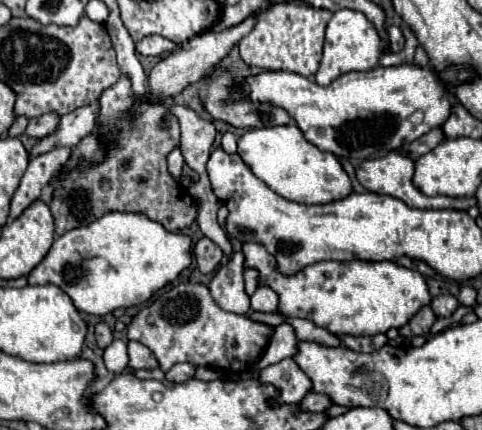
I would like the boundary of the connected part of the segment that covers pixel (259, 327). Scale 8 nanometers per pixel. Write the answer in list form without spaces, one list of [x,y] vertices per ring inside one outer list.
[[[179,283],[159,293],[151,307],[143,307],[127,327],[127,337],[147,345],[163,371],[175,363],[191,363],[195,367],[211,367],[241,373],[257,363],[261,351],[273,335],[273,327],[255,323],[247,315],[223,311],[205,285]]]

